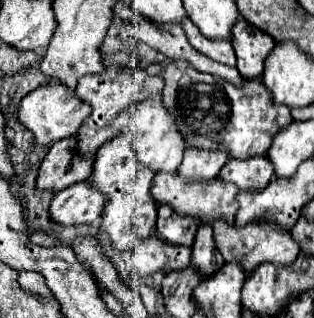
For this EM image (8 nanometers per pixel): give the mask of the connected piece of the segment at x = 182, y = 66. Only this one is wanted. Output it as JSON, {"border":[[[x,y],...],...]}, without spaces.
{"border":[[[167,58],[147,66],[147,72],[159,74],[165,80],[163,102],[177,120],[187,146],[225,150],[229,158],[239,160],[265,156],[273,136],[293,120],[287,106],[275,104],[271,90],[267,90],[261,78],[253,78],[251,82],[245,80],[241,86],[233,86],[223,78],[201,74],[189,62]]]}

